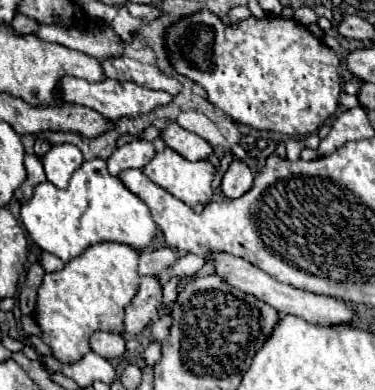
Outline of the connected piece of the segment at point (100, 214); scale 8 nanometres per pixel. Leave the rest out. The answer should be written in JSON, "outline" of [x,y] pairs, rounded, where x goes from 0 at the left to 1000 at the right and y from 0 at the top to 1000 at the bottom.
{"outline":[[[251,405],[251,410],[224,415],[192,446],[181,482],[171,482],[171,487],[149,482],[139,467],[101,472],[91,482],[85,508],[59,518],[53,554],[59,554],[59,569],[64,569],[69,590],[75,590],[75,600],[96,621],[96,631],[112,636],[117,646],[133,646],[133,651],[165,662],[171,672],[187,672],[213,646],[224,646],[235,631],[261,626],[261,621],[320,621],[320,626],[341,626],[341,631],[352,631],[363,641],[379,641],[395,626],[405,626],[411,600],[416,600],[416,574],[405,564],[405,549],[400,549],[395,528],[363,497],[352,497],[320,467],[315,451],[299,451],[288,441],[283,410],[272,410],[272,405]]]}

